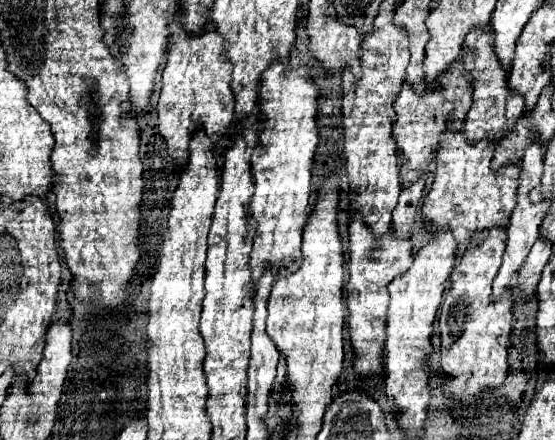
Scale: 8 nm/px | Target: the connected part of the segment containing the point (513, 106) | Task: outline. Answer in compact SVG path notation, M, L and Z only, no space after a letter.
M477 41L473 47L473 55L475 55L475 61L473 61L471 75L473 75L475 93L473 93L473 105L465 117L463 129L471 141L479 141L483 137L501 139L505 131L513 129L513 121L525 109L525 99L509 91L509 83L507 83L509 71L497 59L497 53L493 51L491 41Z

